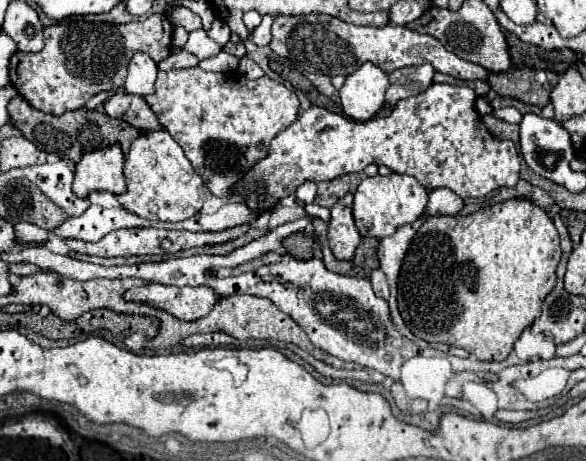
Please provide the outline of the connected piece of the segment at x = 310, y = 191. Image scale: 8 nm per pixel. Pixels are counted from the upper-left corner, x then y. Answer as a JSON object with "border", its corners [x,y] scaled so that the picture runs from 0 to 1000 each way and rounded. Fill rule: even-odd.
{"border":[[[524,390],[524,395],[517,395],[517,399],[507,408],[507,416],[503,416],[507,434],[510,434],[510,438],[517,438],[517,443],[527,443],[527,438],[534,438],[538,421],[541,421],[541,403],[538,403],[538,395],[534,395],[534,390]]]}

